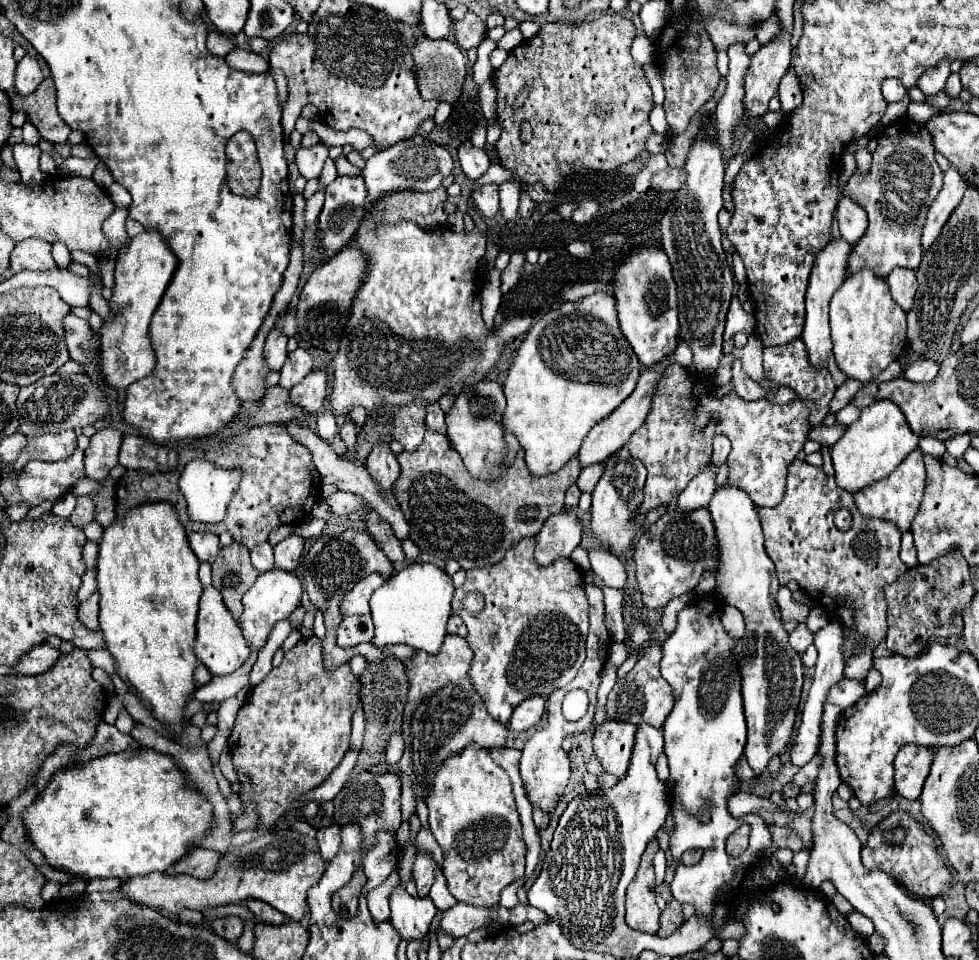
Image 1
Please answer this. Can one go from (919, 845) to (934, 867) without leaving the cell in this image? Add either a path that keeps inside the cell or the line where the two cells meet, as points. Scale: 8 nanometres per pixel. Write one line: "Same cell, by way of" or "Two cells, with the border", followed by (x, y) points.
Same cell, by way of (933, 862)

